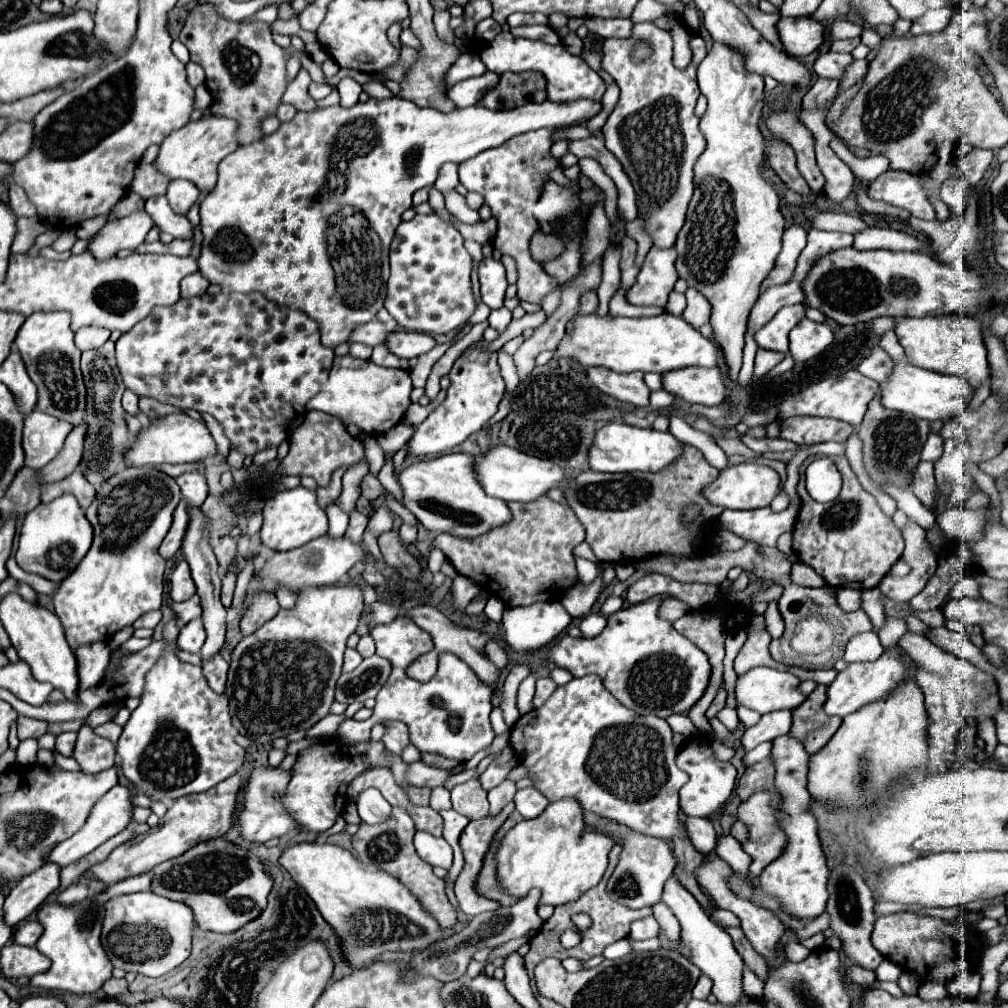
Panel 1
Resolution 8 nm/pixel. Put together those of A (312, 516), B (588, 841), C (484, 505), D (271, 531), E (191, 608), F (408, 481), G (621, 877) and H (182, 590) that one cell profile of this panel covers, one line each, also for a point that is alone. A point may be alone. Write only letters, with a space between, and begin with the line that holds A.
A D
B
C F
E
G
H

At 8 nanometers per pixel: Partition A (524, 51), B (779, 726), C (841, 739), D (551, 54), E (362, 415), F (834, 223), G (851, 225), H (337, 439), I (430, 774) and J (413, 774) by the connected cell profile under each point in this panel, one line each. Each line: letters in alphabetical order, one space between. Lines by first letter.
A D
B
C
E
F G
H
I J

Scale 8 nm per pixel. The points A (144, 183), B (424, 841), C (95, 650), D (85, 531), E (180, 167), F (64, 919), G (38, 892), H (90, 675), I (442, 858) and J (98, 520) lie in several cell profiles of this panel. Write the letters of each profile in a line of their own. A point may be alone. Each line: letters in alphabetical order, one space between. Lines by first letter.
A
B I
C H
D
E
F
G
J

